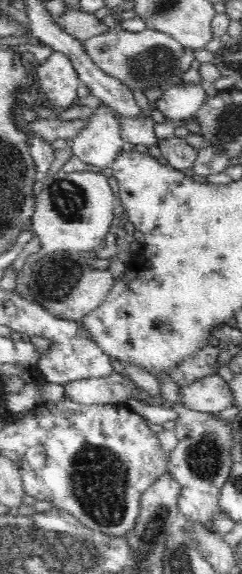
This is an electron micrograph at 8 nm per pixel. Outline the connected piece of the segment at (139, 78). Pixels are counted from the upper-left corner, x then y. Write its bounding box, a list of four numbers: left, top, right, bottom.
[83,27,195,91]

